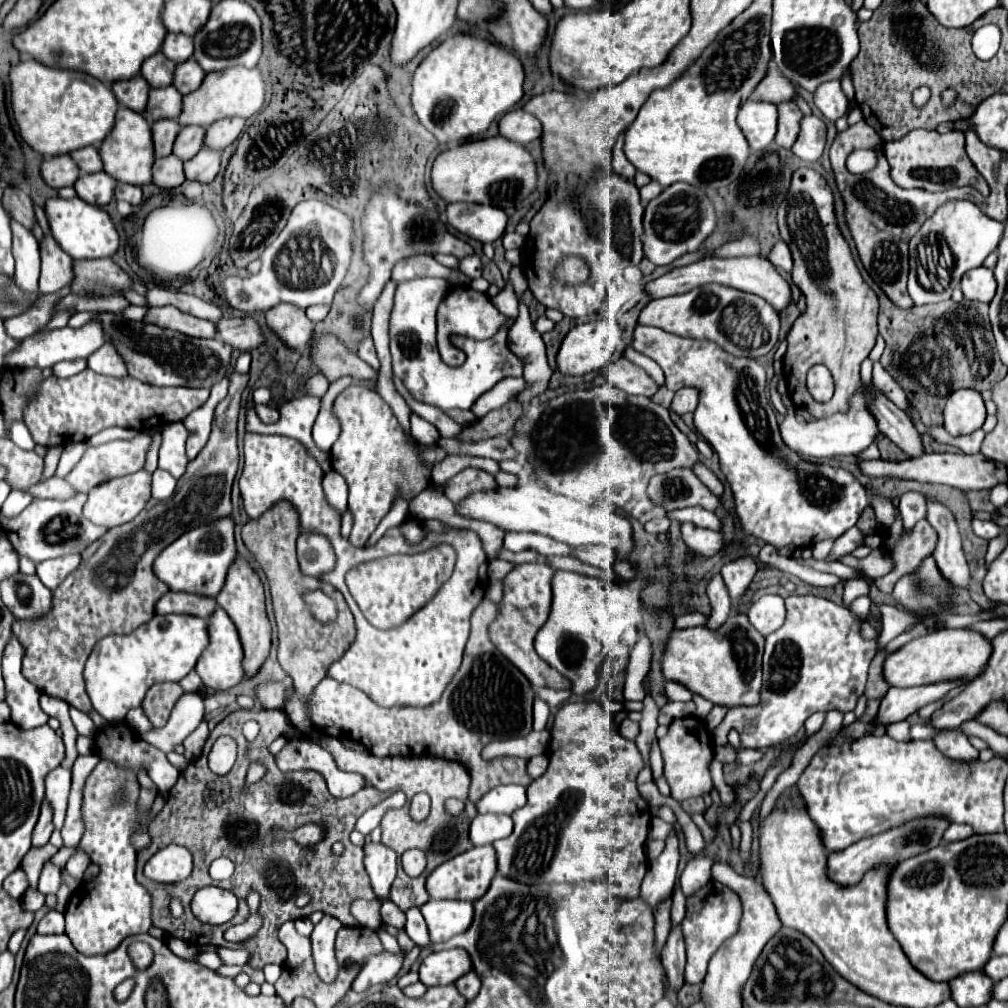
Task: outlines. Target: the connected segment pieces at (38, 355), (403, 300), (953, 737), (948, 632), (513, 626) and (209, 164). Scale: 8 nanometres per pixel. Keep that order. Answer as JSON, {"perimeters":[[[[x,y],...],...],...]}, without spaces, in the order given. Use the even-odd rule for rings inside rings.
{"perimeters":[[[[93,317],[89,323],[85,323],[79,329],[63,327],[63,329],[53,329],[53,331],[41,331],[35,335],[25,337],[19,341],[19,347],[5,357],[7,367],[53,367],[60,361],[75,361],[75,359],[87,359],[93,351],[97,351],[105,343],[103,329],[99,321]]],[[[411,279],[403,281],[395,291],[395,305],[389,319],[389,343],[391,343],[391,357],[393,357],[393,375],[399,377],[405,387],[411,391],[411,395],[417,401],[423,401],[427,405],[443,407],[443,409],[471,409],[471,405],[477,401],[477,397],[485,391],[489,391],[495,383],[499,383],[505,377],[521,377],[525,369],[525,359],[517,357],[507,347],[507,327],[501,327],[491,339],[485,341],[469,341],[461,339],[461,349],[467,353],[467,361],[461,367],[449,367],[441,361],[437,345],[435,345],[435,311],[439,301],[445,297],[449,289],[449,283],[445,279]]],[[[961,729],[941,733],[939,737],[933,739],[933,743],[951,761],[973,763],[975,759],[979,759],[979,751],[969,743],[969,735],[963,733]]],[[[941,629],[913,639],[887,655],[883,661],[883,679],[889,687],[915,687],[939,679],[957,679],[957,675],[971,675],[975,679],[975,675],[983,671],[989,655],[991,643],[983,639],[983,635],[967,629]]],[[[521,563],[503,579],[503,597],[499,603],[499,613],[489,625],[489,639],[493,645],[531,681],[535,687],[551,689],[571,689],[571,681],[549,667],[543,659],[533,659],[533,639],[535,633],[543,627],[551,607],[551,569],[545,563]]],[[[203,147],[193,159],[183,163],[183,171],[185,177],[191,181],[211,183],[219,171],[219,163],[221,163],[221,151],[211,151]]]]}

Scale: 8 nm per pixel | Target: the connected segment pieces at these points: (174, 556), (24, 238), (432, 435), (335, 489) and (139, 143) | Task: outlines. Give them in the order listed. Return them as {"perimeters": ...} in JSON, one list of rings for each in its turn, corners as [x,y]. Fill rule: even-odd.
{"perimeters":[[[[223,517],[207,527],[199,527],[183,533],[175,543],[171,543],[153,563],[153,573],[159,581],[163,581],[169,591],[185,591],[205,597],[215,597],[223,583],[227,569],[235,559],[235,539],[233,539],[233,519]]],[[[11,219],[11,231],[13,231],[13,257],[15,257],[15,283],[23,291],[37,291],[39,281],[39,243],[33,237],[33,233],[23,227],[21,223],[15,223]]],[[[411,413],[409,421],[411,421],[411,433],[419,443],[432,445],[437,442],[437,438],[439,439],[440,435],[435,426],[427,423],[425,419],[421,419],[417,413]]],[[[327,471],[323,479],[323,491],[327,495],[327,501],[337,509],[345,511],[347,509],[347,483],[337,471]]],[[[119,107],[115,127],[111,129],[111,135],[107,135],[107,139],[103,139],[103,143],[99,145],[99,155],[103,161],[103,171],[111,175],[115,181],[131,185],[151,183],[151,165],[155,161],[155,153],[151,141],[151,127],[145,121],[145,117],[127,107]]]]}

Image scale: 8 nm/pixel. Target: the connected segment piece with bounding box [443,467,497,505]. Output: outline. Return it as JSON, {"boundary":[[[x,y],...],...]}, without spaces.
{"boundary":[[[467,467],[461,473],[457,473],[453,479],[449,479],[445,483],[445,495],[447,499],[451,499],[451,503],[459,503],[465,497],[479,493],[479,491],[493,491],[497,489],[497,481],[493,475],[489,475],[483,469],[475,469],[475,467]]]}

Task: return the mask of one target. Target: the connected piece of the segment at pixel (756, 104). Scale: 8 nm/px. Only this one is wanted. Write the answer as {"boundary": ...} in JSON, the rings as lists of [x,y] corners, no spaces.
{"boundary":[[[745,101],[739,109],[737,125],[749,141],[749,147],[759,151],[767,147],[777,133],[777,107],[763,101]]]}

